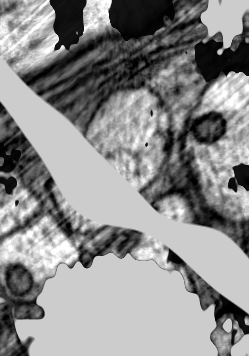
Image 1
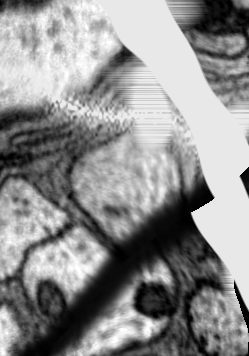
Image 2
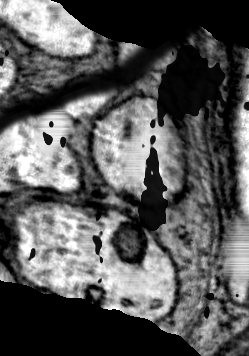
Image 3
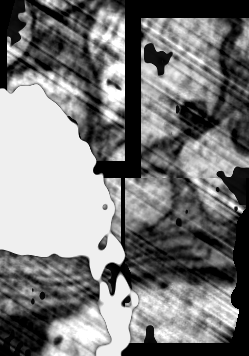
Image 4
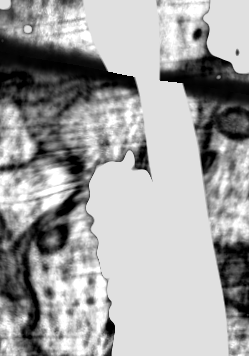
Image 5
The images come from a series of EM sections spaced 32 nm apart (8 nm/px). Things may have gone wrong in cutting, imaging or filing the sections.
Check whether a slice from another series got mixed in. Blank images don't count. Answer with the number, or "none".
none

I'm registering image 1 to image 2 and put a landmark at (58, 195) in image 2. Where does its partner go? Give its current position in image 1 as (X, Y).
(37, 182)

